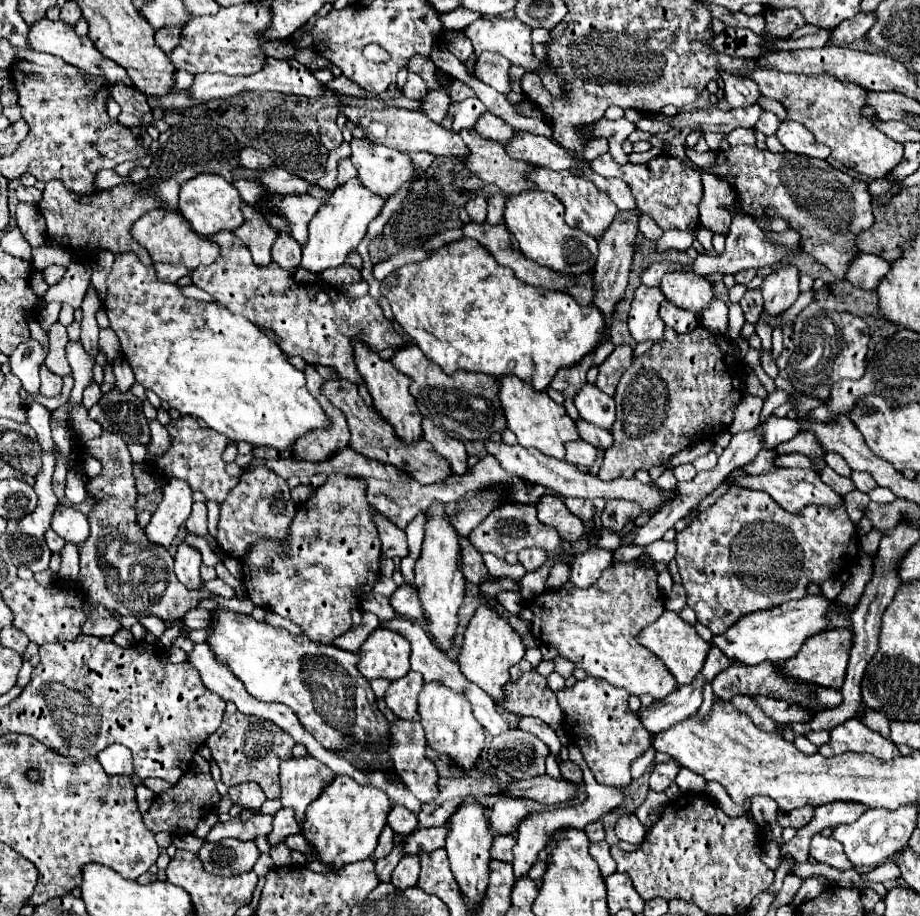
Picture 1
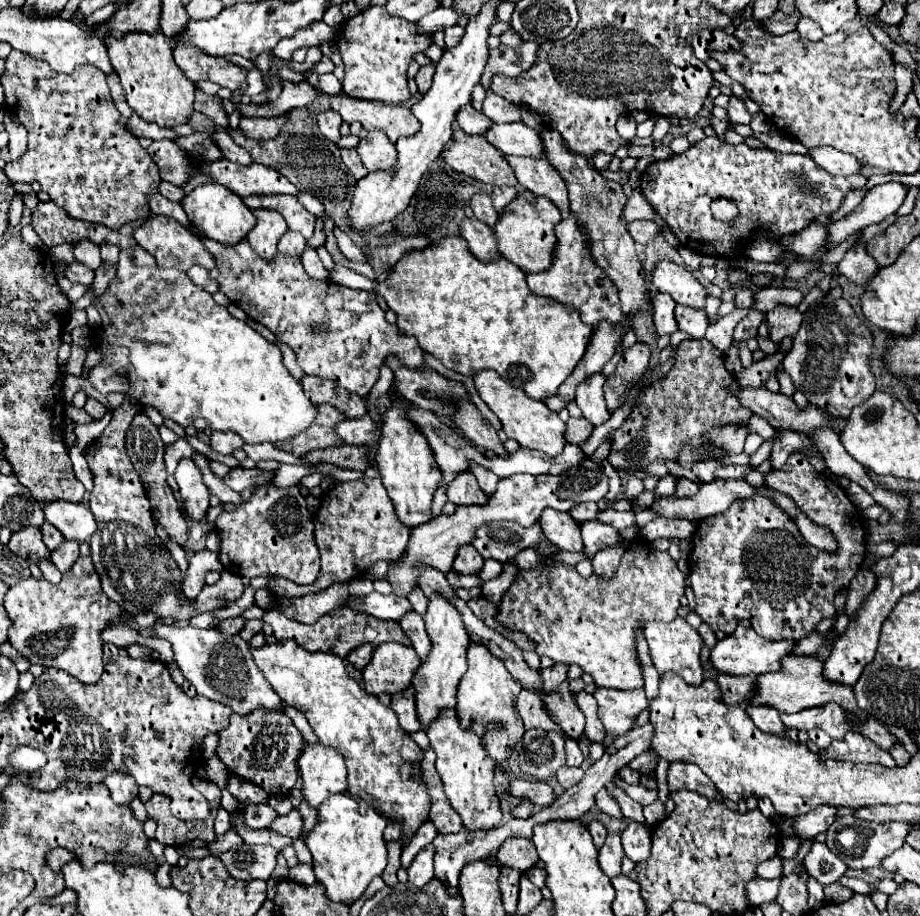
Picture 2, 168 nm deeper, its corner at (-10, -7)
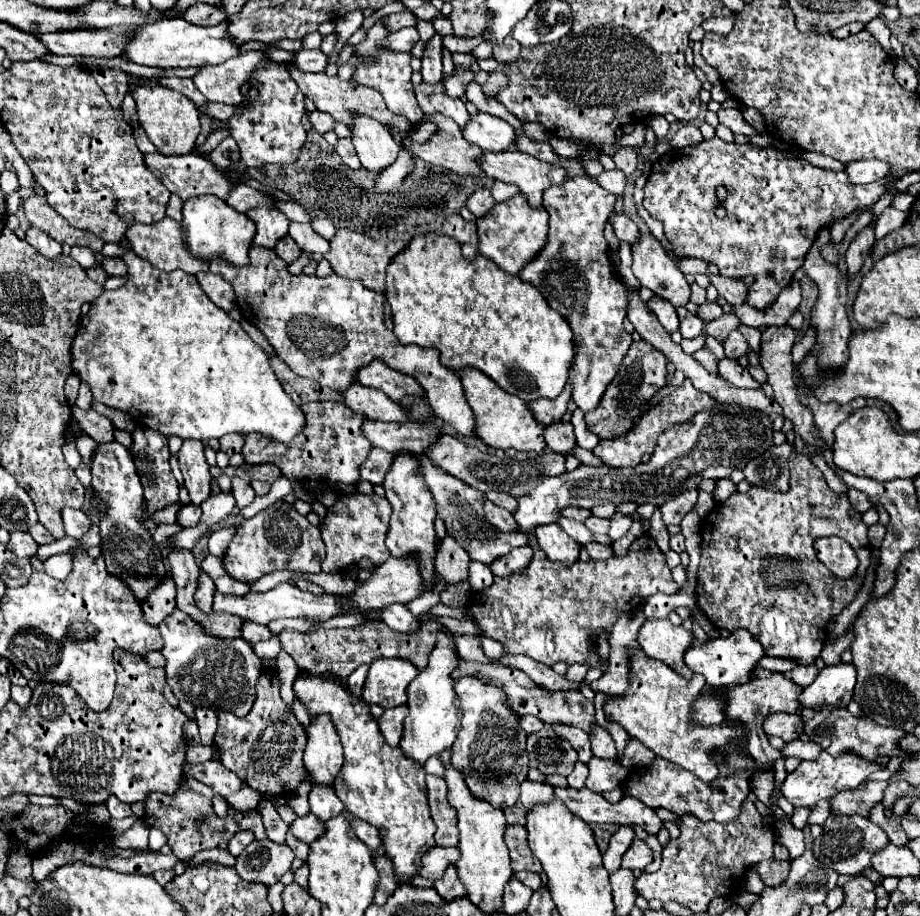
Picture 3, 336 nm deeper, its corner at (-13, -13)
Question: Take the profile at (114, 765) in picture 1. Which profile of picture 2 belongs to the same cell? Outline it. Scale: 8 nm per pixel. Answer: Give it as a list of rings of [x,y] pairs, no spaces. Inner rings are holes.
[[[110,773],[104,781],[116,803],[128,803],[138,795],[138,785],[126,773]]]

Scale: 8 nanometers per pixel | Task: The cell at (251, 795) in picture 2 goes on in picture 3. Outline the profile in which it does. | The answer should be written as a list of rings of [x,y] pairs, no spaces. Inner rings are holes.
[[[205,761],[205,763],[187,763],[187,767],[183,767],[183,775],[195,777],[197,781],[205,783],[207,787],[211,787],[215,793],[229,797],[231,793],[241,789],[241,779],[237,775],[233,775],[231,771],[227,771],[219,761]]]

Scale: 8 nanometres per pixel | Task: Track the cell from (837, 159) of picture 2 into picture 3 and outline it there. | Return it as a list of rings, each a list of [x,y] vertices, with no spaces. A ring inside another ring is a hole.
[[[869,159],[869,161],[851,161],[847,163],[847,175],[851,183],[873,183],[889,175],[891,165],[883,163],[881,159]]]

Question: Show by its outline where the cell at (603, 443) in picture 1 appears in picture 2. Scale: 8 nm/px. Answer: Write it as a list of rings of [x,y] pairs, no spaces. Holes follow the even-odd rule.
[[[584,417],[568,419],[566,423],[566,439],[568,443],[574,443],[574,445],[582,445],[584,441],[588,441],[592,431],[594,431],[594,425],[588,423]]]

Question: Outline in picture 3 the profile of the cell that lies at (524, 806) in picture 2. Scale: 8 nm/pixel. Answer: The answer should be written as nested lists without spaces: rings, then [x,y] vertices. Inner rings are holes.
[[[523,781],[521,783],[521,805],[529,809],[533,803],[551,801],[553,799],[553,785],[541,781]]]

